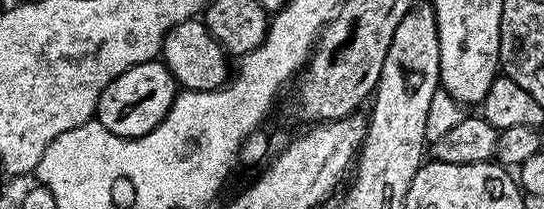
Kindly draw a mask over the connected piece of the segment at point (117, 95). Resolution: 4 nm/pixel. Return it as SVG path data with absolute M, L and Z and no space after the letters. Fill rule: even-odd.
M160 59L148 60L139 66L131 66L131 70L123 70L123 74L115 77L107 86L107 90L99 94L95 119L103 126L107 126L111 134L127 138L142 136L155 130L155 126L163 122L178 91L179 85L169 73L167 65Z

